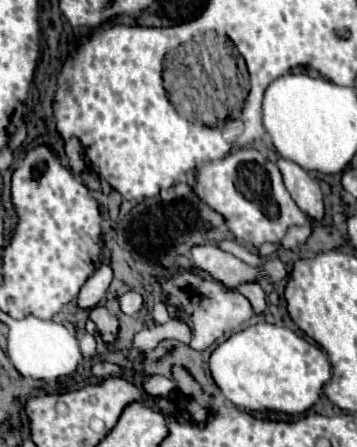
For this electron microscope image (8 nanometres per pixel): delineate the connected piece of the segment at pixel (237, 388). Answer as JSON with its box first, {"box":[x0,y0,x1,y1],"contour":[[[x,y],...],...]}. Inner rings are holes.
{"box":[209,322,331,414],"contour":[[[259,322],[233,334],[209,356],[209,370],[221,394],[245,410],[301,414],[309,410],[331,378],[325,352],[285,326]]]}

